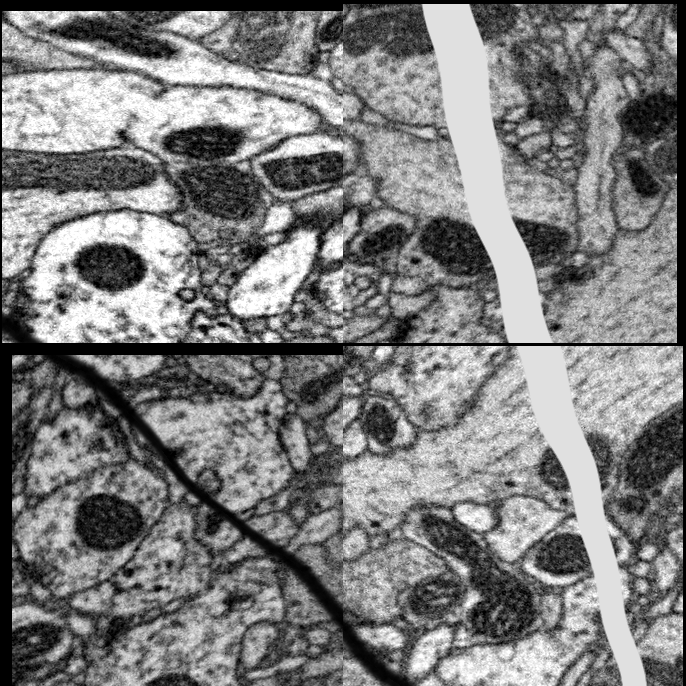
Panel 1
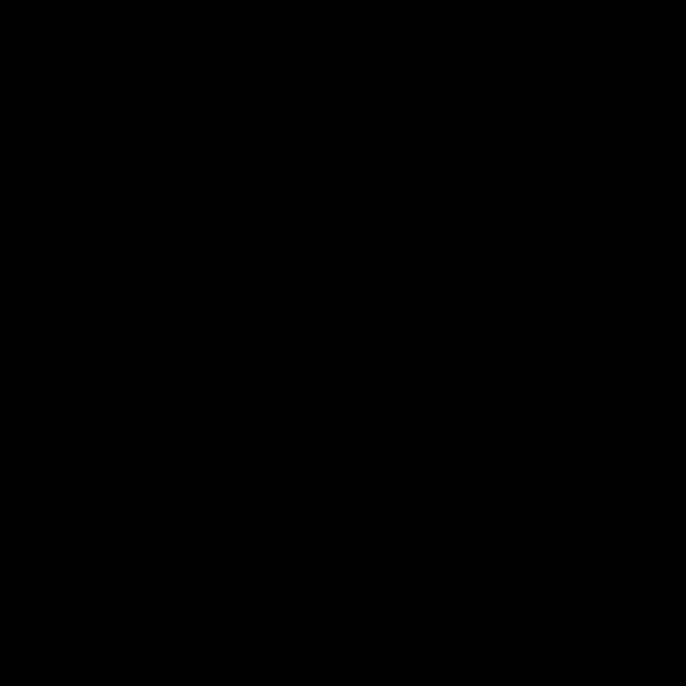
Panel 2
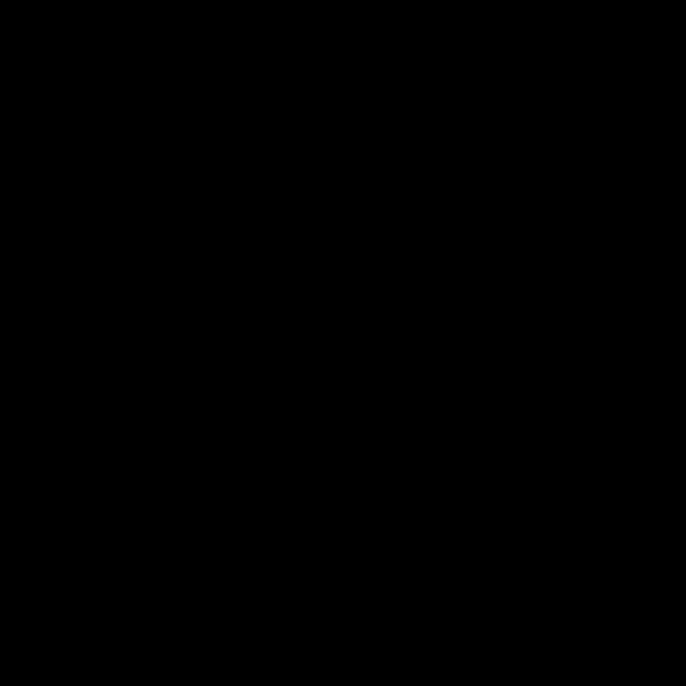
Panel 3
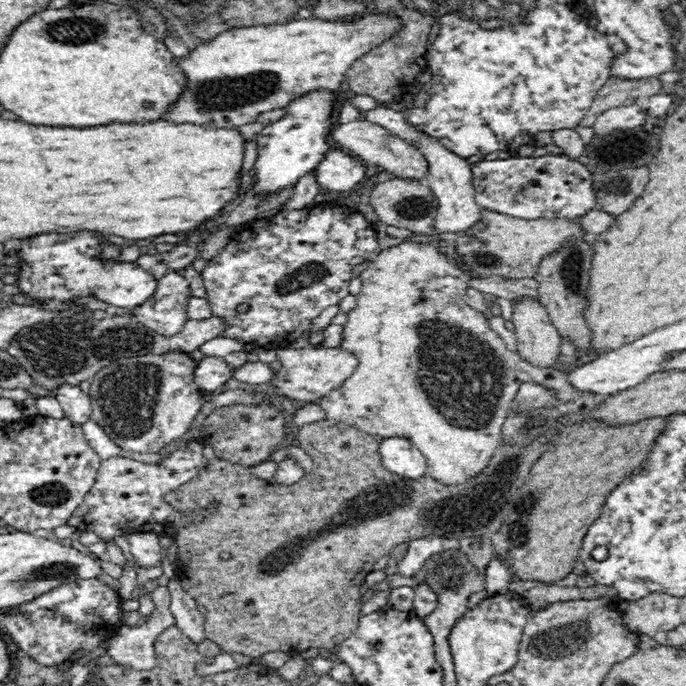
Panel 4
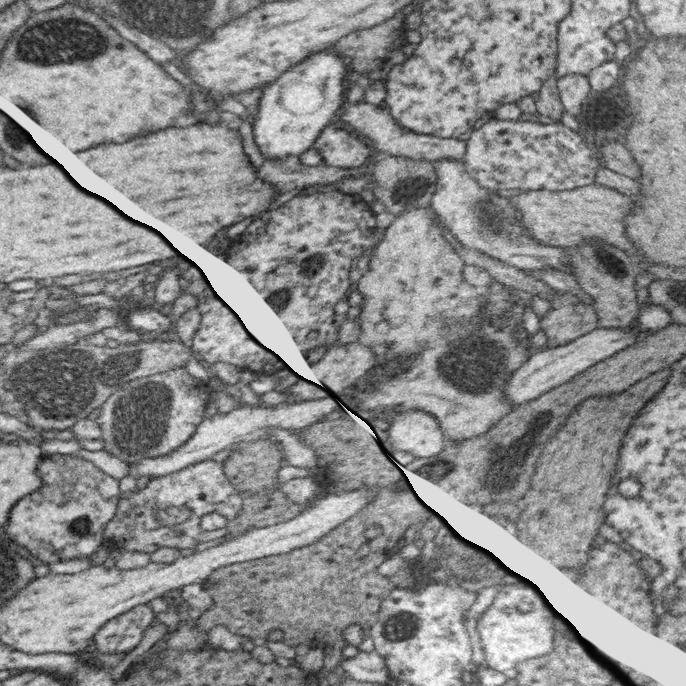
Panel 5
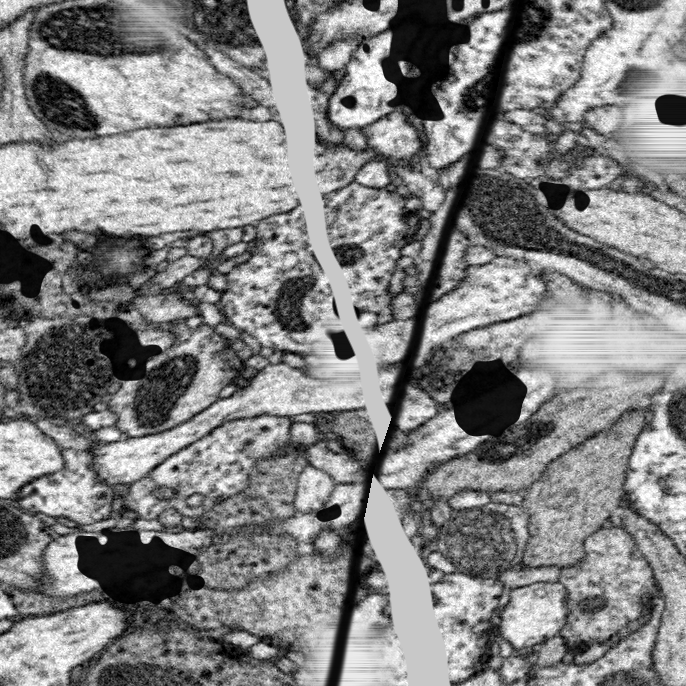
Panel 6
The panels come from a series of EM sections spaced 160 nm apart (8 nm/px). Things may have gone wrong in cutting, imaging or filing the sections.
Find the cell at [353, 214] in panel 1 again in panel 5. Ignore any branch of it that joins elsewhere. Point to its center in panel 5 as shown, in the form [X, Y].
[338, 149]

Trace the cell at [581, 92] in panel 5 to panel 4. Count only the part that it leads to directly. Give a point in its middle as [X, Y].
[633, 116]

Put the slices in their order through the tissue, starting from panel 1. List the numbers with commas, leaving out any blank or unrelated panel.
1, 4, 5, 6

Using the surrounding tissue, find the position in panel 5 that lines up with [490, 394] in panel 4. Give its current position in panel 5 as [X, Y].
[507, 365]

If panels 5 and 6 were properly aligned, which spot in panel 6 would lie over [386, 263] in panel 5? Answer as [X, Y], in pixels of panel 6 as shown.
[427, 252]

